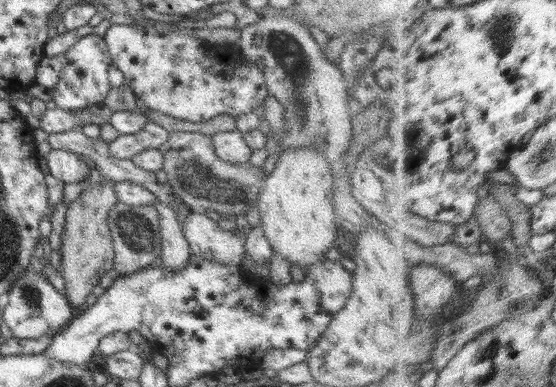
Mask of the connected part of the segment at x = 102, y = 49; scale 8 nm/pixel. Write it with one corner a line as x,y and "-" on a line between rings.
95,35
83,37
78,43
71,46
64,56
66,64
62,69
60,80
54,88
48,89
56,107
65,111
79,111
91,105
103,104
105,97
111,91
108,69
112,64
103,37

